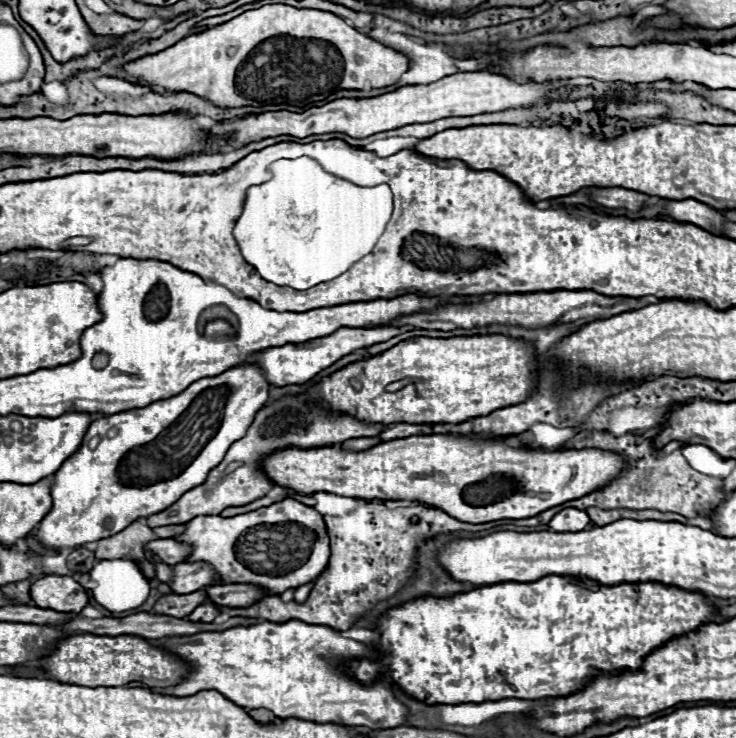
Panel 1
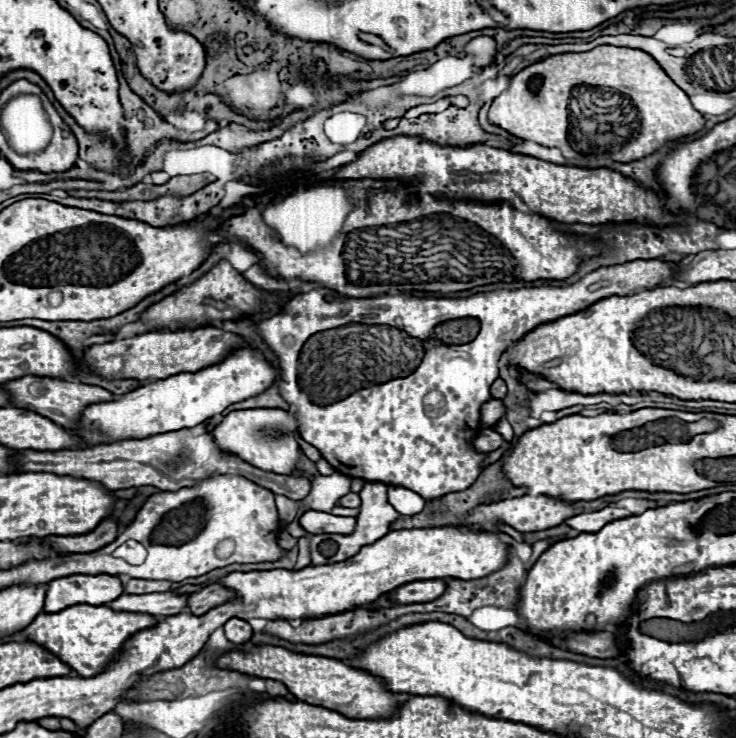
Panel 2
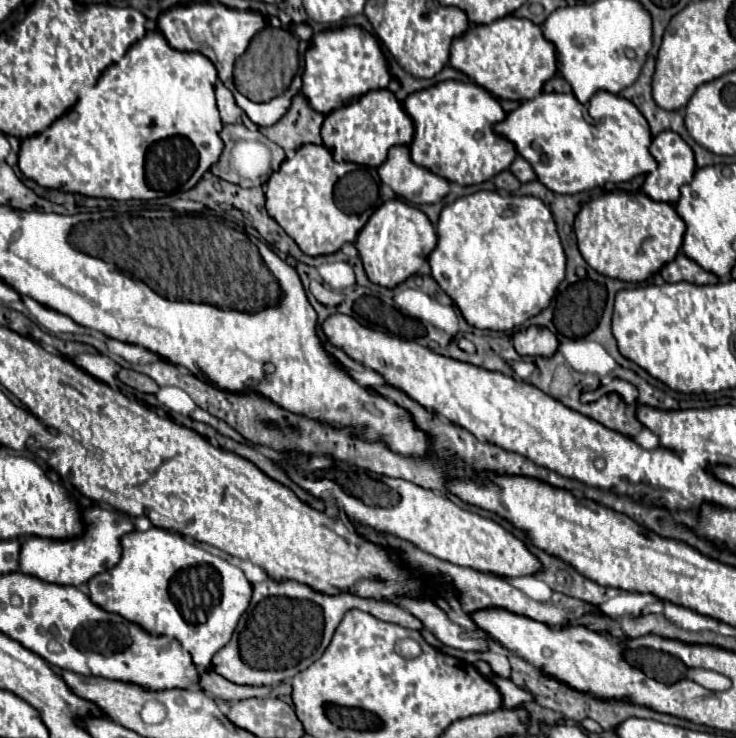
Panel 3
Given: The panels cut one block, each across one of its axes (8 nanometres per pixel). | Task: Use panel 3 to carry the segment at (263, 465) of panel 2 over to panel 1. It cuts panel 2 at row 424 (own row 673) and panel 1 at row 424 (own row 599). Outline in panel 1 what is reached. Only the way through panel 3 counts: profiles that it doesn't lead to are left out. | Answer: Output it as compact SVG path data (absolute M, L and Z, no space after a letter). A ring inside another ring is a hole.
M302 394L284 396L284 398L276 400L274 404L264 406L256 414L252 426L248 428L248 434L230 446L224 460L216 468L210 470L204 484L182 494L182 498L178 498L166 510L148 516L148 526L156 528L156 526L182 524L182 522L188 522L196 516L220 514L228 506L246 506L246 504L266 496L266 492L274 486L272 482L268 482L268 478L260 470L260 460L266 454L272 454L272 452L282 450L286 446L298 446L298 448L334 446L334 444L342 444L348 438L376 436L382 430L386 430L386 426L382 426L382 424L364 424L364 422L358 422L356 418L350 418L350 416L338 416L338 418L330 416L326 410L310 406L306 402L306 396L302 396Z

